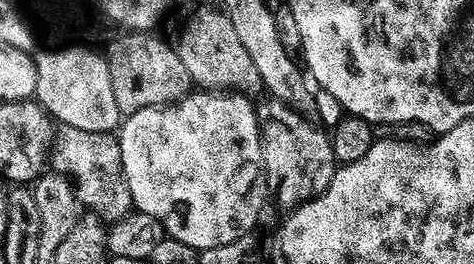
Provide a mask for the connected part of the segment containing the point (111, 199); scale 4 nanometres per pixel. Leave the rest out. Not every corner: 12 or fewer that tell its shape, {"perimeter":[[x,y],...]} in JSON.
{"perimeter":[[67,126],[52,166],[106,224],[131,213],[113,133]]}

